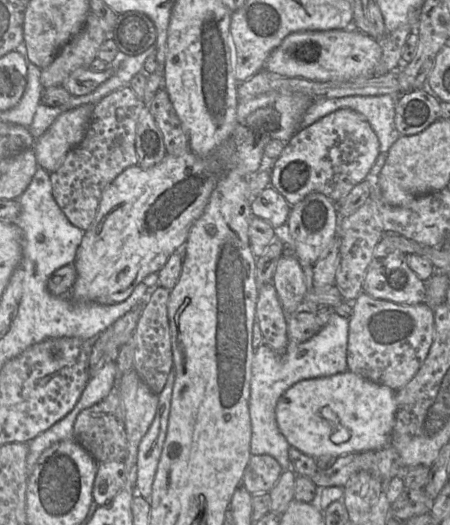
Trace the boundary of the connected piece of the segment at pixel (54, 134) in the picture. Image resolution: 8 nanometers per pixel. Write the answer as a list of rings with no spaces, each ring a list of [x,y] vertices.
[[[84,104],[60,114],[33,145],[37,163],[48,173],[55,172],[67,153],[84,138],[94,104]]]

